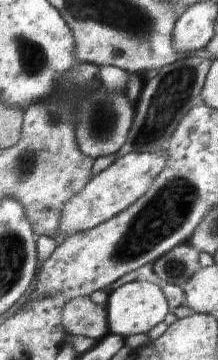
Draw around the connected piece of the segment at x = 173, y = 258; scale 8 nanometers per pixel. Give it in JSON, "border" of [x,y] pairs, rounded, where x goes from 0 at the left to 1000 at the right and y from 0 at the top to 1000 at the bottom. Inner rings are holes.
{"border":[[[826,678],[780,700],[729,714],[702,736],[702,750],[743,786],[839,792],[922,744],[908,725],[913,703],[872,681]]]}

